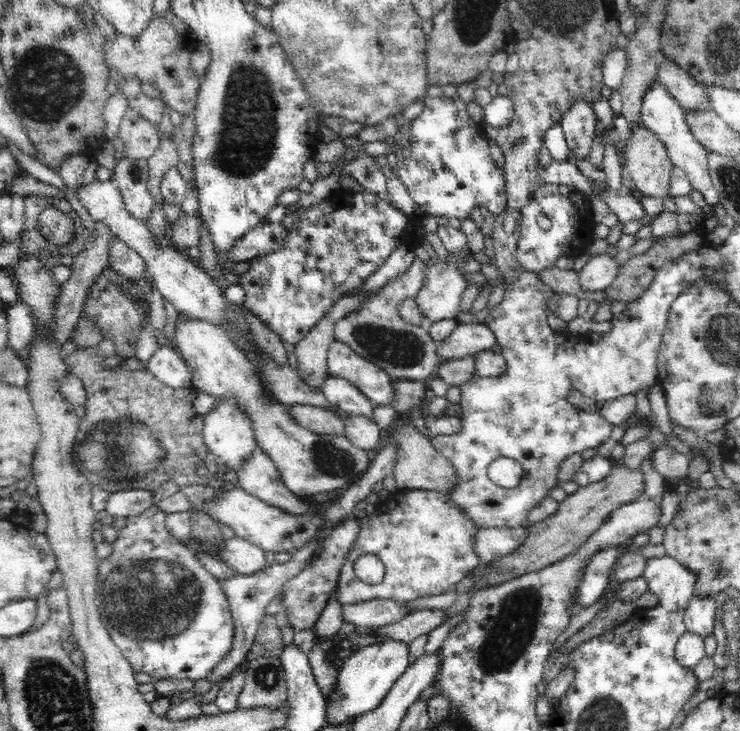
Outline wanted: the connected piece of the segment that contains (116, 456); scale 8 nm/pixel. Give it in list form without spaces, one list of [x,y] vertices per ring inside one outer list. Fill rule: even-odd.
[[[98,345],[76,349],[67,356],[69,372],[82,379],[85,389],[85,416],[81,418],[79,431],[72,447],[72,460],[76,469],[90,481],[92,488],[108,492],[132,489],[158,488],[174,474],[196,473],[196,463],[210,452],[203,439],[204,420],[194,407],[194,389],[165,387],[156,376],[147,371],[123,370],[104,367],[106,357],[100,355]]]

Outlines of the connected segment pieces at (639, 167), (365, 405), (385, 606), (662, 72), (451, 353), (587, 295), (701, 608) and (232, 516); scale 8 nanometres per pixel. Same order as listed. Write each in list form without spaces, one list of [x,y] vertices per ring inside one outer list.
[[[640,121],[626,141],[625,166],[644,197],[672,197],[669,191],[672,161],[668,149],[658,137]]]
[[[330,376],[323,382],[321,388],[327,403],[332,404],[337,411],[365,416],[373,420],[375,406],[348,380]]]
[[[372,599],[366,603],[343,605],[342,617],[356,627],[374,629],[402,620],[407,615],[404,608],[408,608],[408,603]]]
[[[668,58],[660,60],[656,79],[684,110],[712,111],[705,96],[706,86],[696,82],[693,76]]]
[[[461,323],[436,348],[438,366],[474,356],[478,351],[491,349],[497,343],[495,333],[485,324]]]
[[[552,266],[538,274],[542,283],[548,285],[553,292],[574,294],[574,296],[578,296],[579,300],[595,301],[598,304],[602,304],[606,300],[604,291],[582,291],[578,281],[578,275],[573,269],[564,271]]]
[[[695,598],[689,600],[684,615],[684,622],[688,632],[704,639],[713,634],[715,627],[715,612],[718,610],[716,599]]]
[[[235,487],[230,494],[220,494],[209,500],[191,505],[189,510],[204,511],[213,522],[232,527],[237,538],[246,540],[262,548],[264,552],[294,552],[308,544],[316,534],[319,526],[324,524],[320,515],[292,515],[274,505],[268,504],[252,495],[242,487]]]

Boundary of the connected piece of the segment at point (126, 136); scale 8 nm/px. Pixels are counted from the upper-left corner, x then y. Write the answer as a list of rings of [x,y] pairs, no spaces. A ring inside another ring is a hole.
[[[127,106],[117,136],[125,144],[125,152],[134,160],[148,160],[160,146],[157,125],[148,122],[134,107]]]

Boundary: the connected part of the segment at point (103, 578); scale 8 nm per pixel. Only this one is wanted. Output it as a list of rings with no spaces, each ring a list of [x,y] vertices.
[[[158,506],[145,509],[144,512],[138,513],[136,516],[128,516],[126,519],[126,526],[119,531],[117,540],[112,543],[111,554],[107,558],[103,558],[97,565],[95,581],[97,592],[96,602],[98,603],[98,607],[100,607],[102,626],[108,631],[108,634],[120,649],[124,658],[132,665],[135,673],[148,673],[154,680],[162,680],[163,678],[168,680],[184,680],[184,678],[190,678],[198,681],[207,678],[216,664],[228,654],[228,651],[232,648],[232,640],[234,640],[234,621],[232,620],[231,606],[228,602],[228,597],[222,591],[222,587],[220,587],[220,581],[200,563],[198,557],[194,555],[194,549],[190,549],[170,534],[165,525],[166,514]]]

